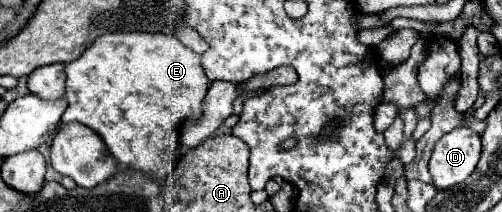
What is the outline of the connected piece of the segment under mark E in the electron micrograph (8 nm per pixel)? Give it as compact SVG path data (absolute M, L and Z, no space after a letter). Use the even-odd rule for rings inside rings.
M108 33L100 35L80 59L66 63L66 93L64 99L68 103L62 123L84 123L92 131L96 131L110 153L132 169L140 169L146 175L164 179L178 157L176 151L176 131L180 123L186 119L198 119L202 113L202 99L208 89L208 79L202 71L200 55L182 45L174 35L166 33Z

